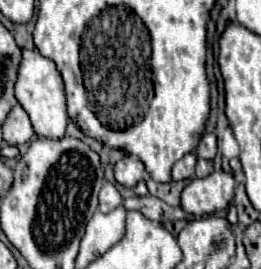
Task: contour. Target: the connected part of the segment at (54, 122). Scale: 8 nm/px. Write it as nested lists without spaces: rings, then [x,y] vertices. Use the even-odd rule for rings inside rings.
[[[22,50],[22,64],[18,68],[18,80],[16,80],[16,98],[22,104],[22,108],[28,112],[34,132],[38,136],[50,140],[60,140],[66,136],[68,114],[66,114],[64,82],[56,64],[40,56],[38,50]]]

